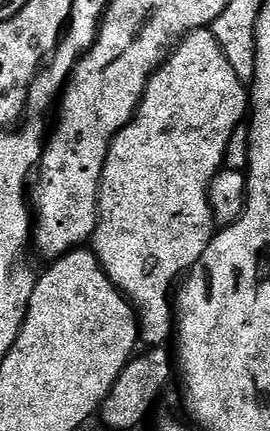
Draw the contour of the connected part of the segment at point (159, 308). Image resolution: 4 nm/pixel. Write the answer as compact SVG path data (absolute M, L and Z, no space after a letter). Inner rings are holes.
M211 29L196 30L169 53L160 69L152 73L151 78L148 79L148 87L142 96L140 106L136 110L136 115L132 117L130 124L126 124L126 128L122 128L122 132L118 132L114 136L114 140L110 144L110 152L106 156L106 164L104 165L104 175L100 181L100 218L96 221L96 230L90 239L90 249L102 264L106 276L110 276L116 289L132 303L140 328L139 341L145 347L164 348L169 345L167 342L171 338L173 341L174 287L187 275L188 271L194 268L194 264L198 264L202 252L206 252L206 248L210 244L214 233L214 223L212 209L208 203L208 189L212 181L216 179L217 174L225 169L224 157L226 156L227 145L234 135L234 130L245 121L249 110L250 94L246 89L246 84L236 75L234 68L230 68L230 60L226 60L226 52L222 50L218 40L212 35Z

